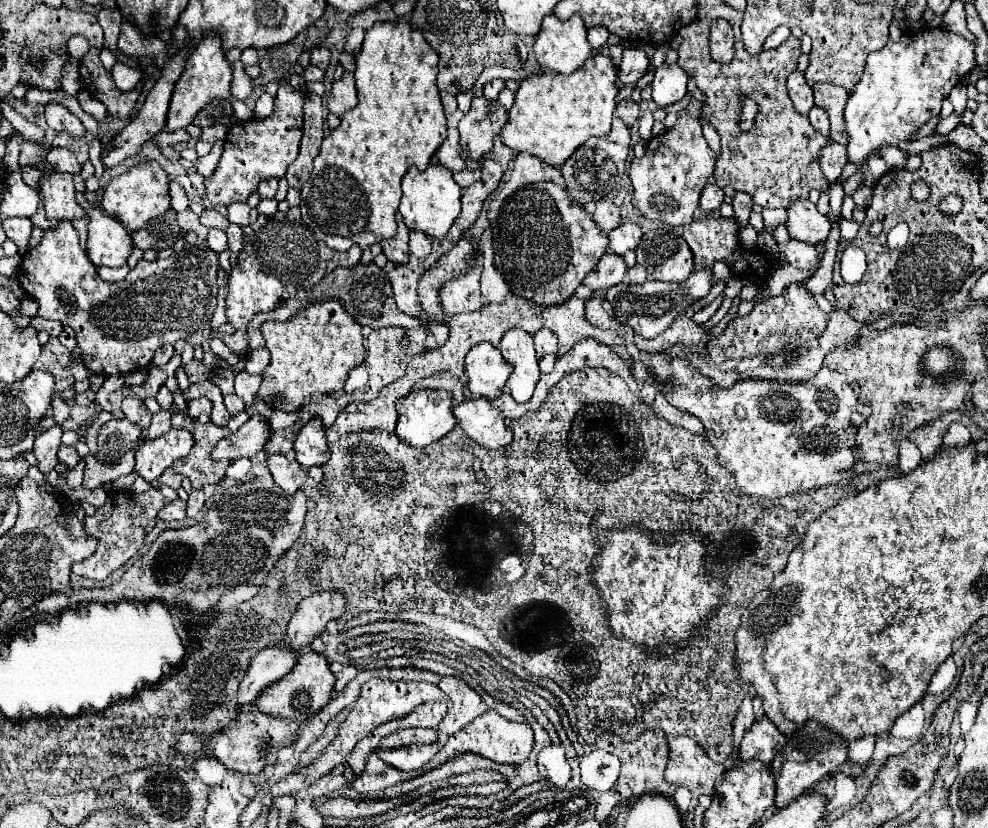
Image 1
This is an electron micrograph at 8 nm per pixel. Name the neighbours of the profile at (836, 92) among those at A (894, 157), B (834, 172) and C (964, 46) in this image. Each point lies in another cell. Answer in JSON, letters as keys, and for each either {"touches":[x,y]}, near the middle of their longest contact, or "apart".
{"A":"apart","B":{"touches":[838,142]},"C":{"touches":[844,118]}}

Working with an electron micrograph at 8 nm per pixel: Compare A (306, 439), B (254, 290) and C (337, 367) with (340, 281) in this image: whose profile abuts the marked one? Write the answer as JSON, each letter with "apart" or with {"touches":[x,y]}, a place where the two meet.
{"A":"apart","B":{"touches":[340,266]},"C":{"touches":[345,310]}}

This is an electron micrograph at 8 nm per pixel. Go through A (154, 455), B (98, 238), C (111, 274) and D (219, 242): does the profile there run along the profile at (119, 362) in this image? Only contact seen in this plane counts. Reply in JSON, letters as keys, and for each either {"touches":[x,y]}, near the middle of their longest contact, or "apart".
{"A":"apart","B":{"touches":[90,260]},"C":{"touches":[110,282]},"D":{"touches":[212,250]}}

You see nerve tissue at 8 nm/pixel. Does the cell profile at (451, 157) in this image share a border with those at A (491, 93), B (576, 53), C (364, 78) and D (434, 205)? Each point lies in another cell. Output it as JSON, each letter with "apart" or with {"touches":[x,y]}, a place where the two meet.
{"A":"apart","B":"apart","C":{"touches":[439,145]},"D":{"touches":[443,166]}}

